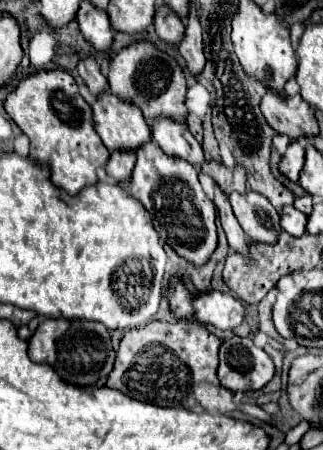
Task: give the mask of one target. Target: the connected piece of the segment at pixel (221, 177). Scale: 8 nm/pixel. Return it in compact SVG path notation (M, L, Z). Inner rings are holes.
M205 162L203 168L201 168L203 174L209 174L215 184L225 192L225 196L229 198L231 192L247 192L247 182L245 182L245 170L243 168L235 168L235 170L229 170L225 168L223 164L217 164L217 162Z

